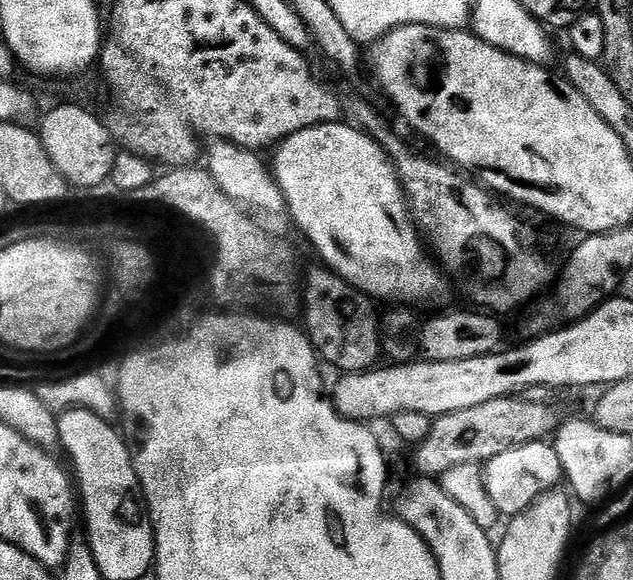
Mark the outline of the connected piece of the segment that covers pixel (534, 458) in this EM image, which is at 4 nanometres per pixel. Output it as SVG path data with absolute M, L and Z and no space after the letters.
M543 440L520 444L518 448L512 448L491 458L484 465L483 471L487 494L491 494L491 502L495 502L498 513L505 518L518 516L546 492L554 491L560 485L557 483L562 483L563 480L556 447Z

